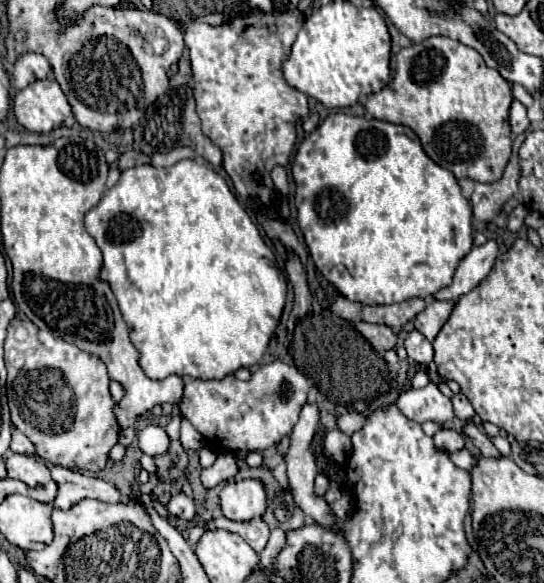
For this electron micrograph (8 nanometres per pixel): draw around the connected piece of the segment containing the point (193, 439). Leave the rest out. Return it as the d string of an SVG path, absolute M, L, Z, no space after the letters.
M183 418L181 423L180 441L186 450L199 450L199 448L204 446L203 436L185 418Z

